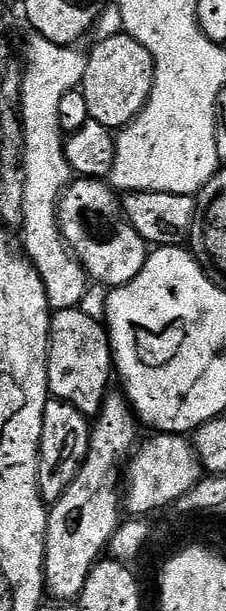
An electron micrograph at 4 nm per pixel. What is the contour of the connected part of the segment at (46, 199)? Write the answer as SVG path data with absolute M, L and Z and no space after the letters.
M33 34L31 38L28 43L28 64L23 64L20 84L19 112L24 124L24 178L28 181L28 197L22 201L22 246L24 254L31 259L42 277L49 308L53 312L70 311L79 308L82 297L88 292L90 280L84 266L64 242L56 216L60 196L74 179L74 172L64 152L66 135L60 129L58 105L62 105L66 85L81 82L82 55L76 52L75 46L63 47L38 34Z

